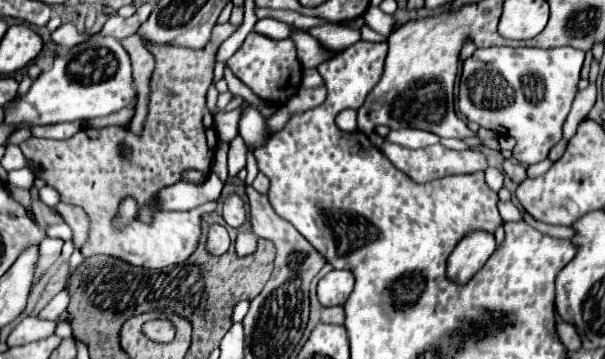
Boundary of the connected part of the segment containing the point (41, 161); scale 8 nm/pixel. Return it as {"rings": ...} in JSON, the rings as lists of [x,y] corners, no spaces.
{"rings":[[[231,22],[215,24],[215,30],[211,32],[211,38],[209,38],[209,42],[207,42],[207,46],[205,46],[203,50],[187,50],[187,48],[183,48],[183,46],[147,46],[147,42],[143,42],[143,46],[145,46],[145,48],[153,54],[153,58],[155,58],[155,70],[153,70],[151,80],[149,80],[149,88],[151,88],[151,90],[149,90],[149,108],[147,108],[147,120],[145,120],[145,124],[143,124],[143,132],[141,132],[141,134],[133,134],[131,128],[129,128],[129,124],[123,124],[123,126],[105,126],[105,128],[83,128],[79,134],[75,134],[75,136],[69,138],[69,140],[31,138],[31,140],[27,140],[27,142],[21,144],[21,150],[23,150],[25,158],[29,160],[29,168],[33,170],[33,174],[35,174],[37,178],[45,180],[47,186],[55,188],[55,190],[59,192],[59,196],[61,196],[61,202],[73,204],[73,206],[79,206],[79,208],[85,210],[85,214],[87,214],[87,218],[89,218],[89,236],[87,236],[85,244],[79,248],[83,256],[107,254],[107,256],[113,256],[113,258],[121,258],[121,260],[125,260],[125,262],[129,262],[129,264],[133,264],[133,266],[143,266],[143,268],[165,268],[165,266],[171,266],[171,264],[179,264],[179,262],[187,260],[187,258],[193,254],[193,250],[195,250],[195,246],[197,246],[197,242],[199,242],[199,238],[201,238],[201,226],[199,226],[199,224],[201,224],[201,214],[213,212],[213,210],[215,210],[215,202],[207,202],[207,204],[197,206],[197,208],[187,210],[187,212],[155,210],[155,212],[153,212],[153,220],[151,220],[149,224],[145,224],[145,222],[141,222],[141,220],[135,218],[133,222],[129,222],[129,224],[127,224],[125,228],[121,228],[121,230],[115,228],[113,222],[115,222],[115,218],[119,216],[119,204],[121,204],[123,198],[127,198],[127,196],[135,198],[137,204],[139,204],[139,208],[141,208],[141,206],[145,206],[145,204],[149,204],[151,198],[155,198],[157,192],[159,192],[161,188],[167,188],[167,186],[173,186],[175,182],[179,182],[179,180],[181,180],[181,172],[185,172],[187,168],[193,168],[193,170],[199,170],[199,172],[205,172],[205,174],[211,170],[211,162],[213,162],[213,154],[215,154],[215,144],[217,144],[217,132],[215,132],[215,128],[213,128],[213,116],[211,116],[211,112],[207,110],[207,104],[205,104],[205,92],[207,92],[207,88],[209,88],[211,82],[213,82],[213,66],[215,66],[217,50],[219,50],[221,42],[227,40],[237,28],[239,28],[239,26],[233,26]]]}

